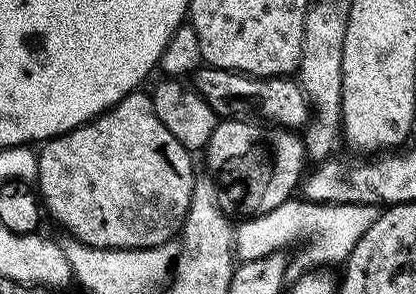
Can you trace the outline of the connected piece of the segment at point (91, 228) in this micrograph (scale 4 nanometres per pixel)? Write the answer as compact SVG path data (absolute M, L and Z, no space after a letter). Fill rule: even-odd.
M139 89L136 91L130 92L130 94L123 97L122 100L115 105L115 107L111 107L109 111L105 111L103 115L99 115L97 119L90 120L89 123L83 123L81 127L77 127L76 129L72 129L71 131L65 131L62 135L56 135L53 139L47 139L45 142L41 144L42 151L39 150L37 152L38 156L38 173L36 176L36 191L40 196L40 202L44 208L45 214L47 216L50 215L55 219L56 222L59 223L60 226L66 230L65 234L69 236L71 239L79 239L81 243L84 245L88 245L89 247L95 247L96 249L104 249L105 251L139 251L140 249L144 249L145 247L160 247L171 242L170 238L177 236L179 232L181 232L182 224L186 221L186 214L188 213L188 209L190 208L190 202L192 201L192 189L194 188L194 181L196 178L196 170L194 171L194 163L192 160L191 152L186 151L184 149L184 145L180 145L180 141L176 141L176 137L172 137L172 133L168 133L167 127L160 122L160 117L156 117L156 109L154 108L153 98L149 94L145 95L145 90Z

